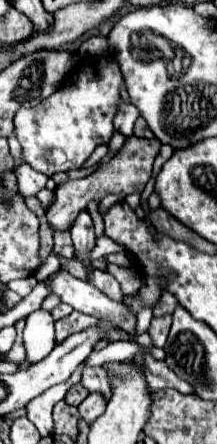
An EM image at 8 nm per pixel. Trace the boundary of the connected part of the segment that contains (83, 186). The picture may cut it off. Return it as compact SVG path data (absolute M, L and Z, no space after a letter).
M131 136L131 138L127 138L127 142L119 150L119 154L113 160L109 160L107 164L101 164L91 176L81 178L81 180L69 180L69 182L57 186L53 206L47 210L51 228L53 230L69 230L73 220L77 218L77 214L81 210L85 210L91 200L103 200L111 192L119 194L119 196L127 196L131 192L143 192L143 188L151 176L153 162L155 162L155 156L159 154L159 148L161 148L161 142L157 138L141 140L137 136Z

